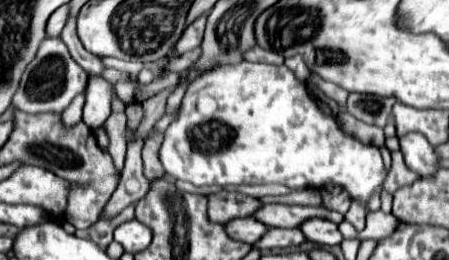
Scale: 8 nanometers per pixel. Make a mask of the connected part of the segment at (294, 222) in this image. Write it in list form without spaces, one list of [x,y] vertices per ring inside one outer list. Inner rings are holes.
[[[261,205],[255,211],[255,219],[267,227],[299,227],[305,219],[323,217],[333,223],[341,223],[343,215],[325,207],[297,207],[297,205]]]

